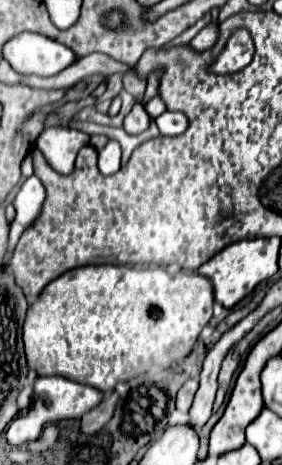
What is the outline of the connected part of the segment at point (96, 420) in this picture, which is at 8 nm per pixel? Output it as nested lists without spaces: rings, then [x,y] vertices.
[[[112,392],[110,398],[106,398],[102,404],[98,404],[96,408],[92,408],[90,412],[86,412],[86,414],[82,416],[80,430],[82,430],[84,434],[94,434],[94,432],[98,432],[98,430],[104,426],[104,422],[112,416],[116,404],[118,404],[118,394]]]

